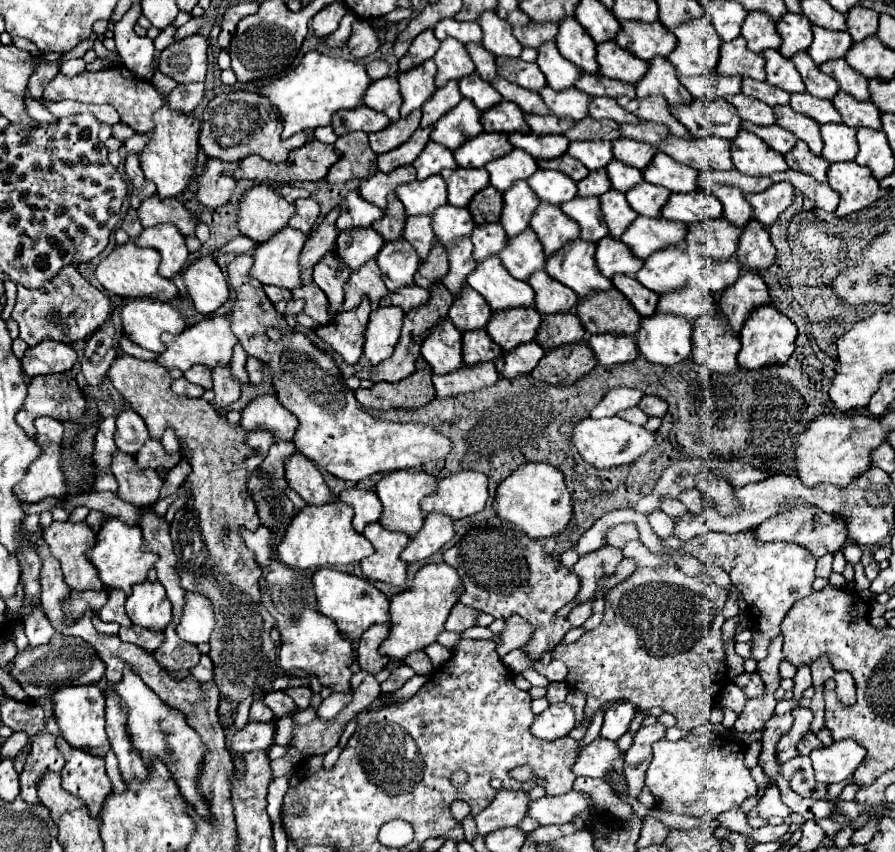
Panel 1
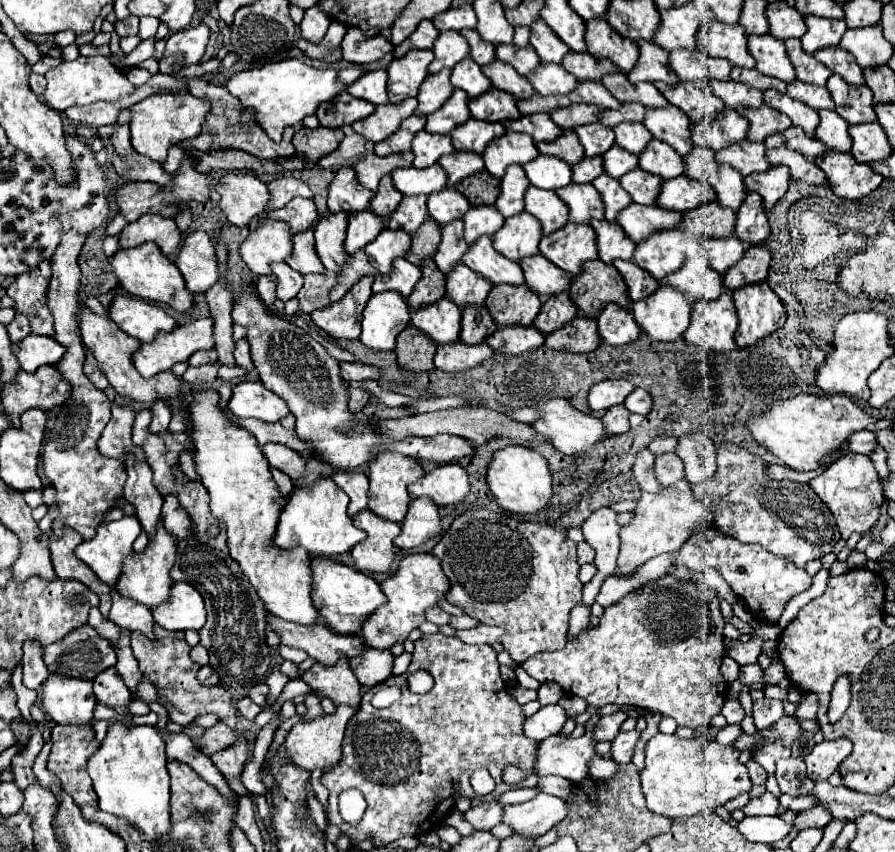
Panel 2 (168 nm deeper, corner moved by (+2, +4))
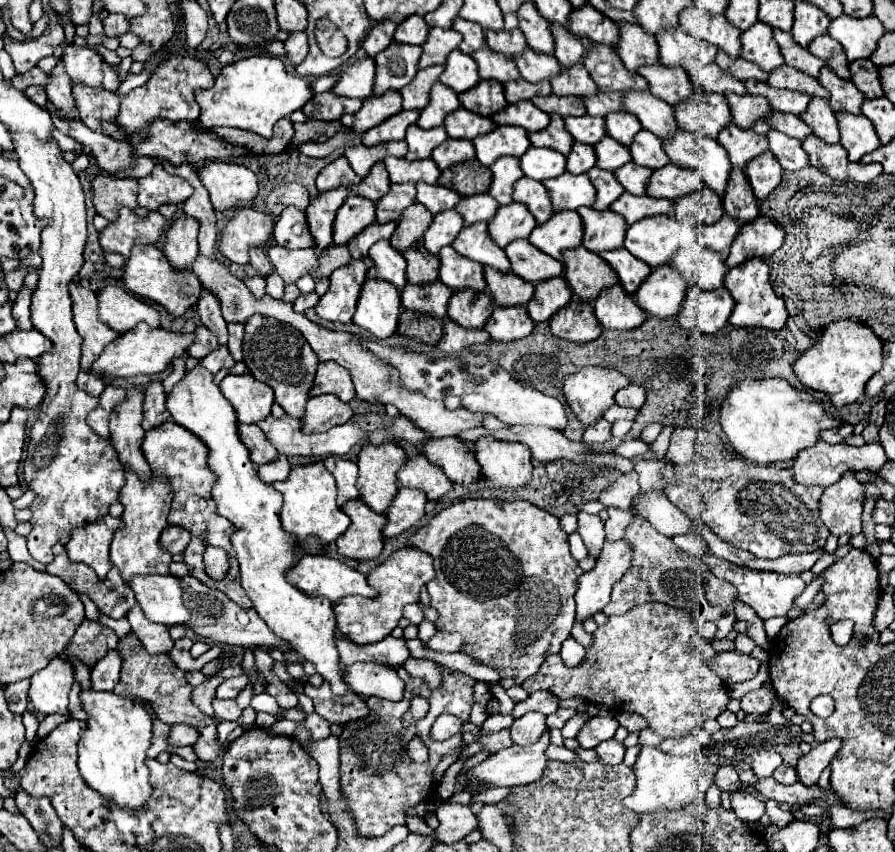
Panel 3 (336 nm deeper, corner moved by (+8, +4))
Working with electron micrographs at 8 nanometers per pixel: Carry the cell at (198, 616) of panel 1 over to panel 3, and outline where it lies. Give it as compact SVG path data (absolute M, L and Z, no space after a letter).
M134 576L128 580L136 602L150 622L178 626L190 618L182 602L182 588L176 576Z

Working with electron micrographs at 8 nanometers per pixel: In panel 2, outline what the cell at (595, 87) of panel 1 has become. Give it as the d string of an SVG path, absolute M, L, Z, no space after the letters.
M568 52L564 56L564 60L562 60L562 66L566 68L566 72L574 74L580 82L586 82L586 80L602 80L602 76L616 74L618 72L618 68L610 60L592 58L588 52L584 52L584 54Z

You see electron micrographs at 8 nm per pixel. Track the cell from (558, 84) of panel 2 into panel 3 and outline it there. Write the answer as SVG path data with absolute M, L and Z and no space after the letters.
M526 48L520 56L516 56L514 62L516 62L522 78L528 82L542 82L560 72L560 64L554 56L544 56L544 54L532 52L532 48Z

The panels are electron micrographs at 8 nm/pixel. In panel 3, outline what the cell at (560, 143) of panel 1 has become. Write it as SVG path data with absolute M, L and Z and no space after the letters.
M522 100L520 104L508 104L502 108L496 116L490 116L496 124L510 124L510 126L522 126L528 132L538 132L548 126L550 116L544 114L540 108L536 108L530 100Z

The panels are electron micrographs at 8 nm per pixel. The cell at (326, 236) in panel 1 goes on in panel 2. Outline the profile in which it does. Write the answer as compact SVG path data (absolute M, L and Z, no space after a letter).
M312 228L292 236L292 242L294 242L294 252L290 258L286 258L288 266L298 270L300 274L324 272L324 266L318 260L316 250L314 250L314 230Z

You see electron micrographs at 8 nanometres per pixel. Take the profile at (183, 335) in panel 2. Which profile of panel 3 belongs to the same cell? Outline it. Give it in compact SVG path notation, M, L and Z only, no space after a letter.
M138 324L136 328L120 334L112 344L104 348L98 360L92 364L92 374L102 378L130 378L138 374L158 374L162 372L174 356L180 356L194 342L194 334L176 334L162 328L152 328L148 324Z

